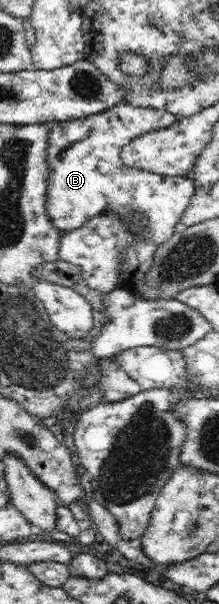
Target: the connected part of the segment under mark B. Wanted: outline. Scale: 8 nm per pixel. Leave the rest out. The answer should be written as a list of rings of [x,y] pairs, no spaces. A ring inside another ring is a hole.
[[[120,103],[103,113],[86,118],[50,121],[47,162],[50,168],[48,178],[46,212],[53,227],[61,232],[70,231],[87,220],[106,213],[117,213],[125,219],[130,230],[135,230],[138,239],[124,252],[119,289],[136,290],[138,296],[157,300],[157,289],[145,283],[157,246],[169,240],[175,232],[175,224],[181,221],[195,184],[187,176],[162,176],[140,168],[129,168],[121,160],[122,149],[136,137],[152,131],[168,128],[177,117],[155,108],[133,107]],[[147,218],[147,226],[135,225],[134,219]]]

